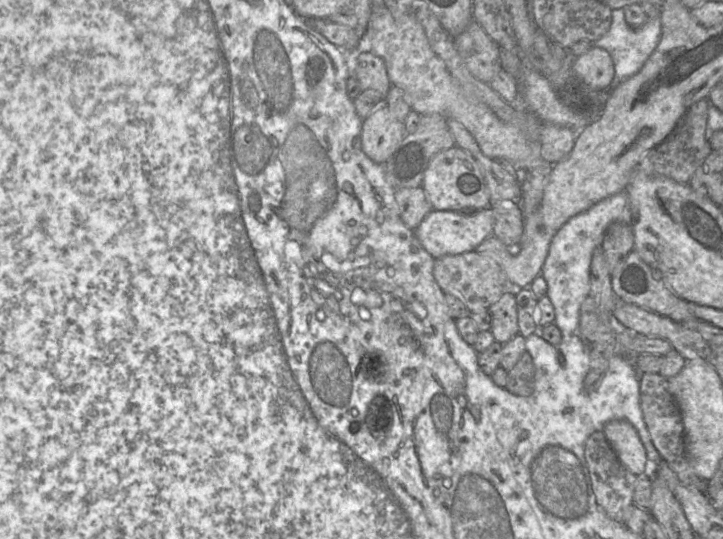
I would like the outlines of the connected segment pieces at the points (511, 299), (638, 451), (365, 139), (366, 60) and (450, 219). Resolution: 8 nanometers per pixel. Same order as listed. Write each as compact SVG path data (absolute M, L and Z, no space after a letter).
M504 291L489 308L491 328L495 341L504 345L519 334L517 305L513 291Z
M612 420L603 431L624 467L637 477L645 475L647 454L635 427L624 420Z
M385 102L362 120L362 150L376 163L384 164L405 135L404 124L389 112Z
M372 51L347 55L349 58L349 75L353 73L357 78L361 91L372 90L384 101L391 83L382 58Z
M489 206L473 213L431 210L416 227L414 234L421 246L436 259L444 255L475 251L478 245L492 235L494 220L494 210Z

